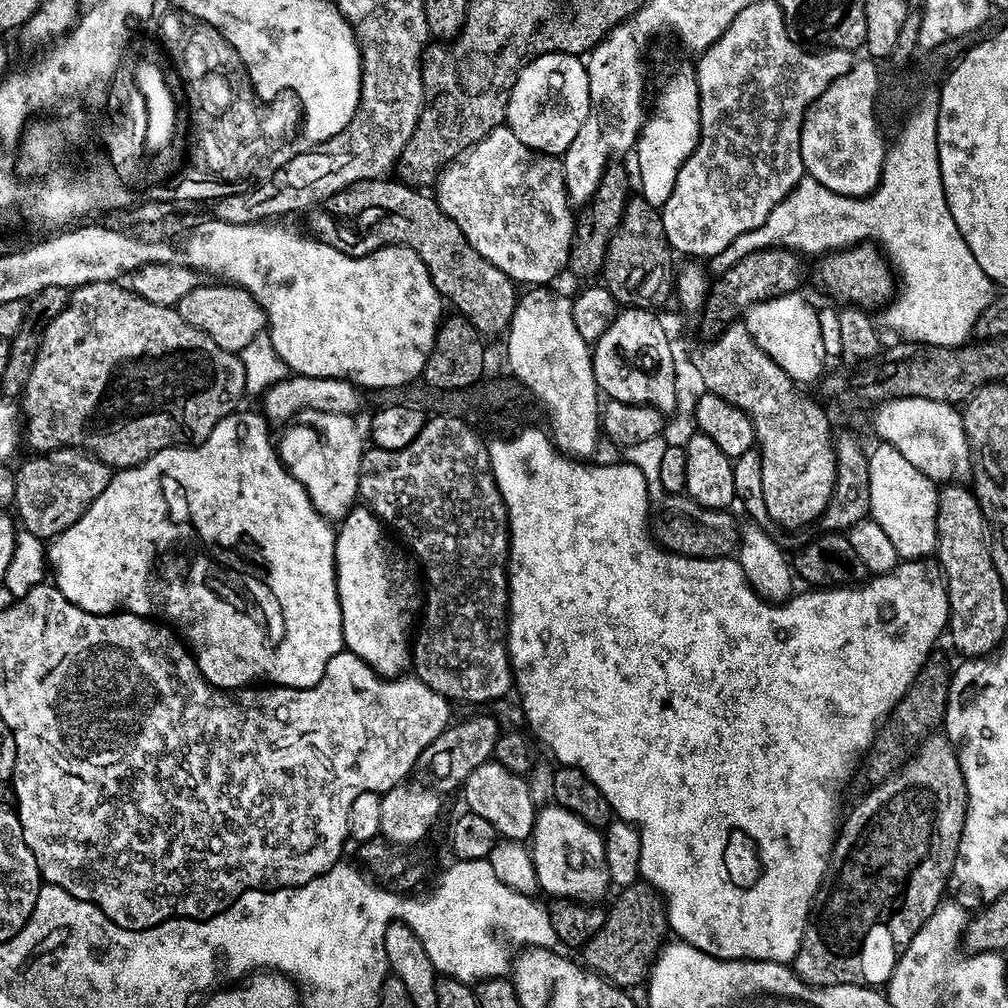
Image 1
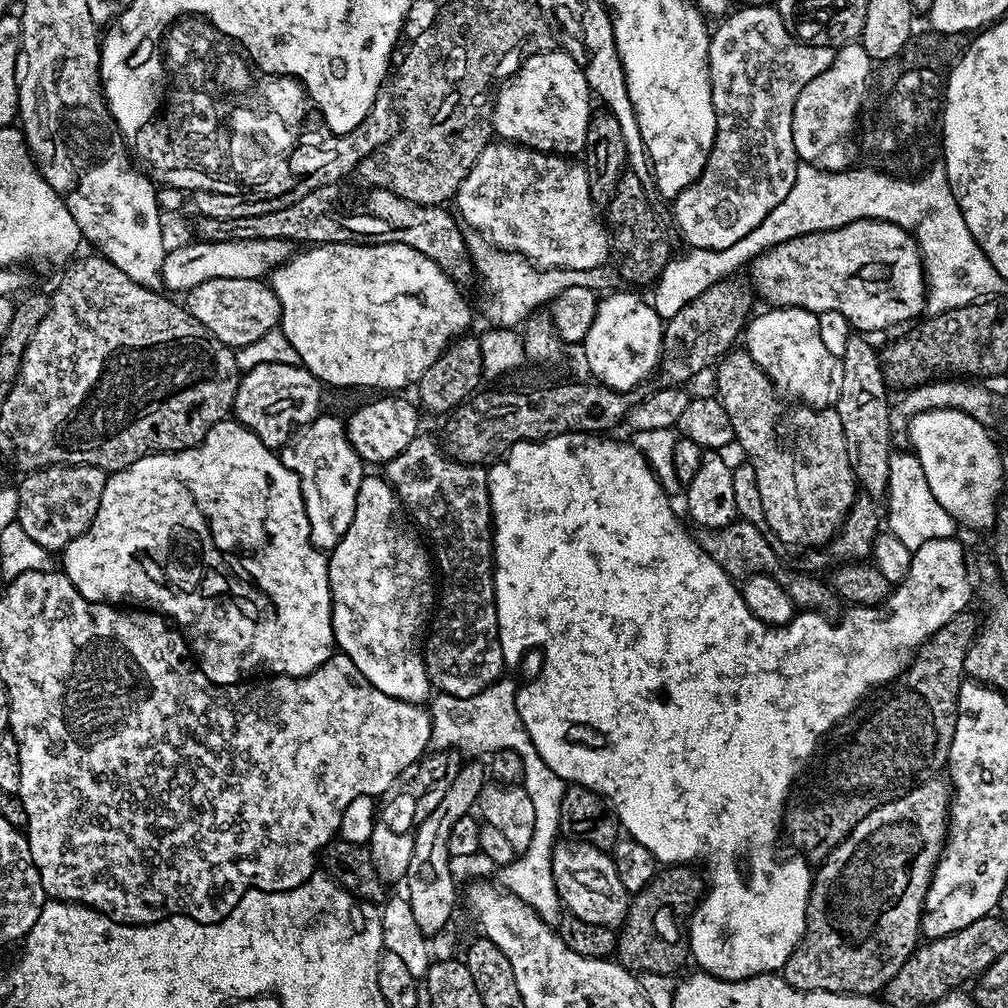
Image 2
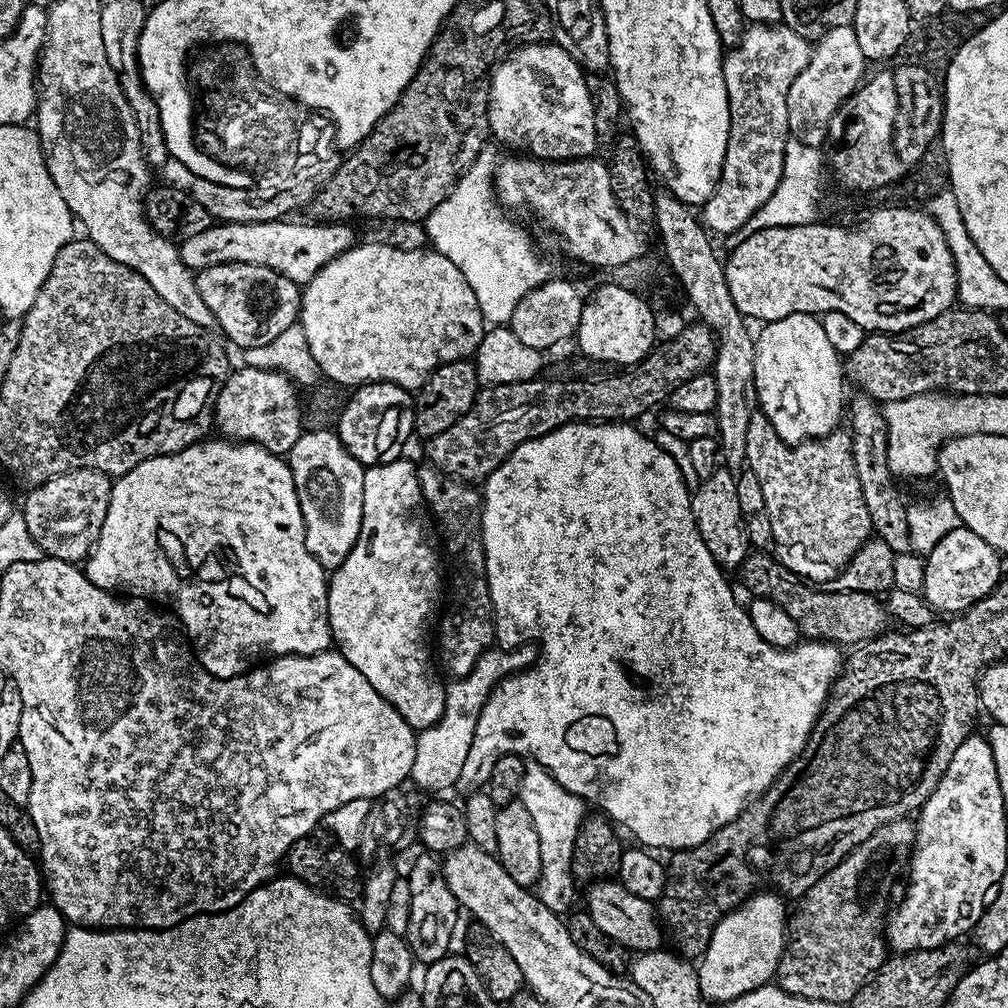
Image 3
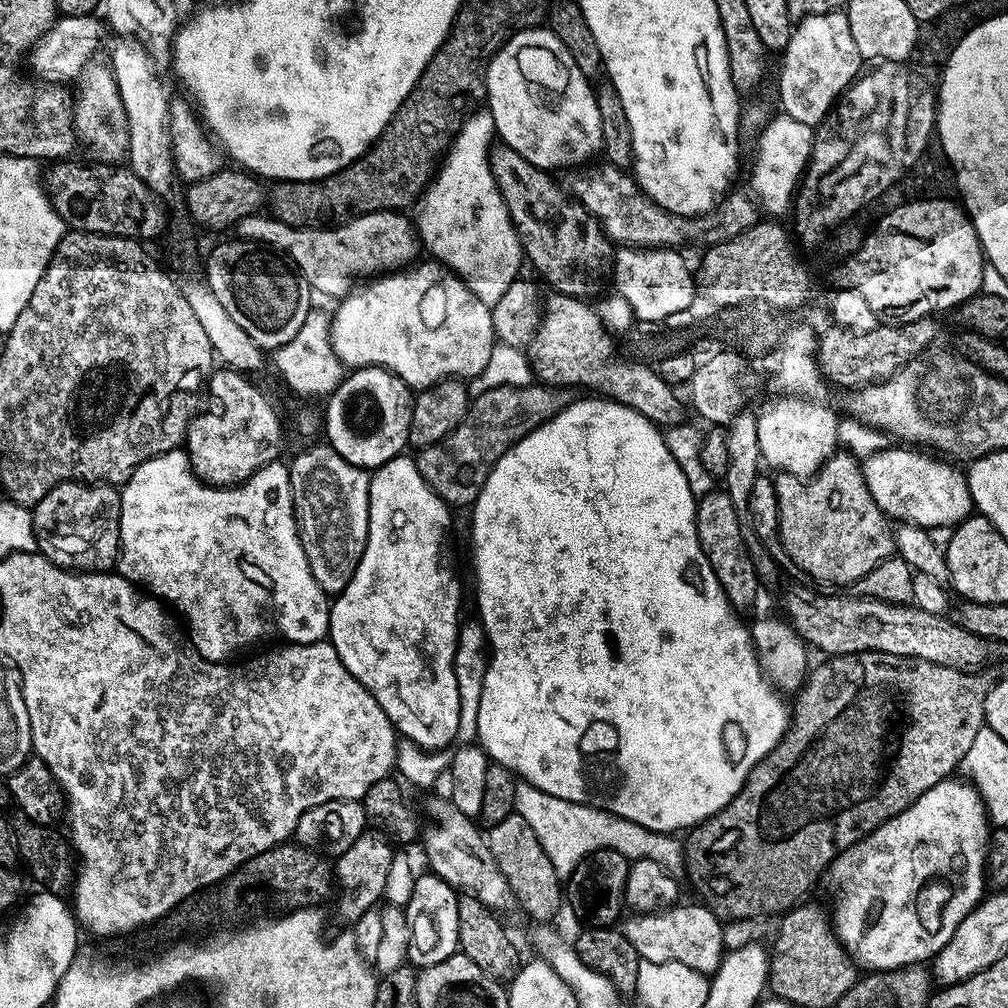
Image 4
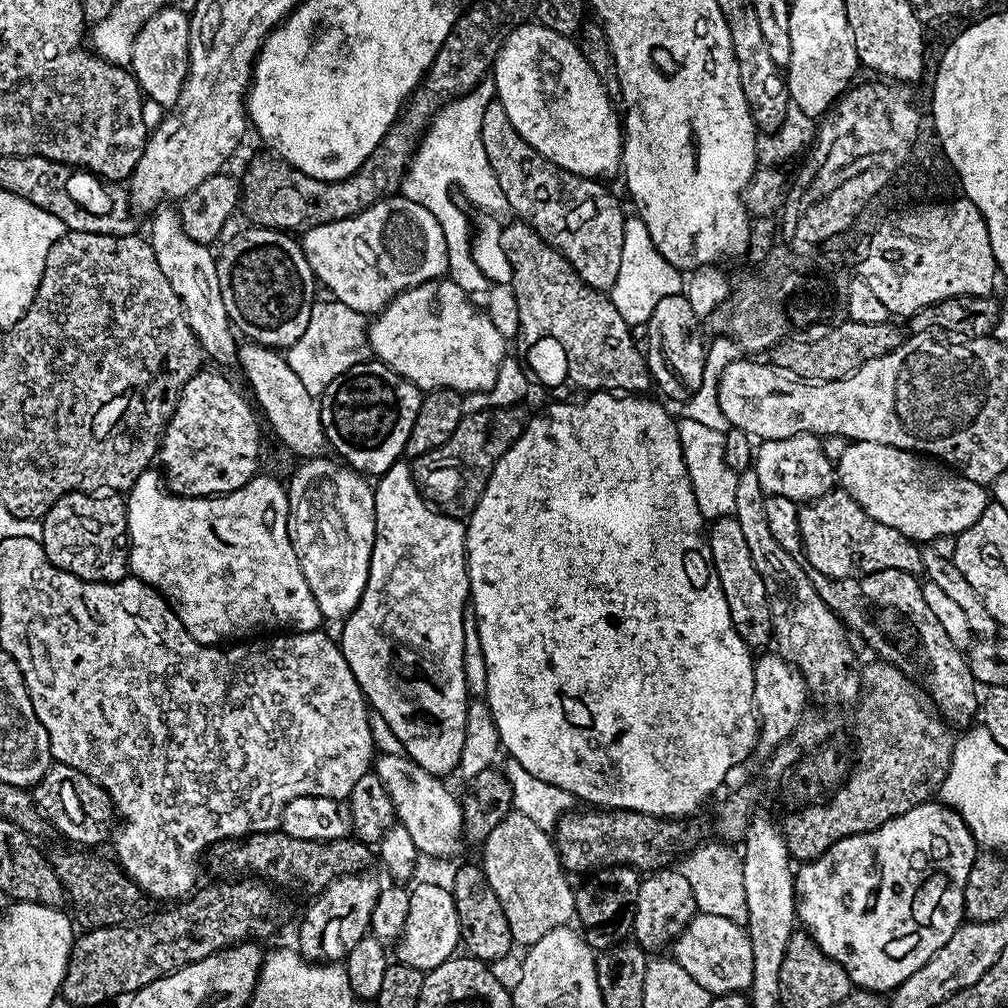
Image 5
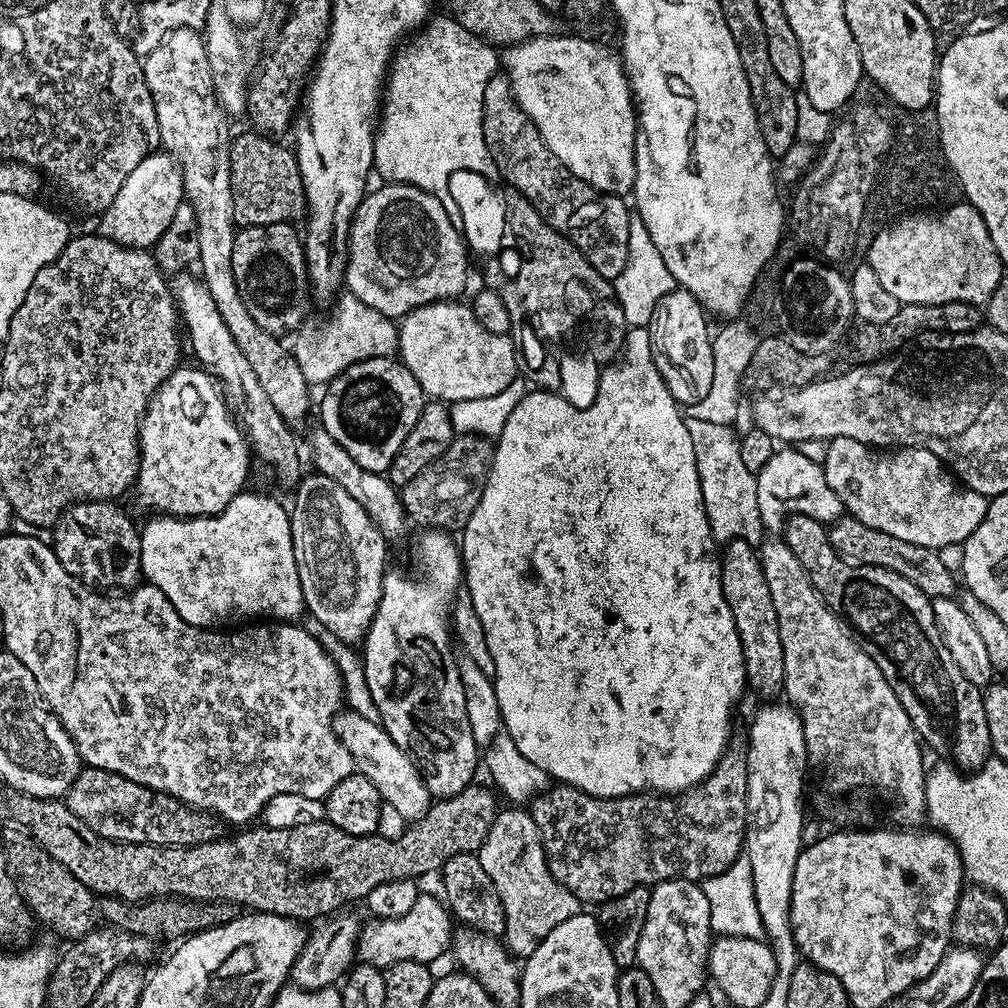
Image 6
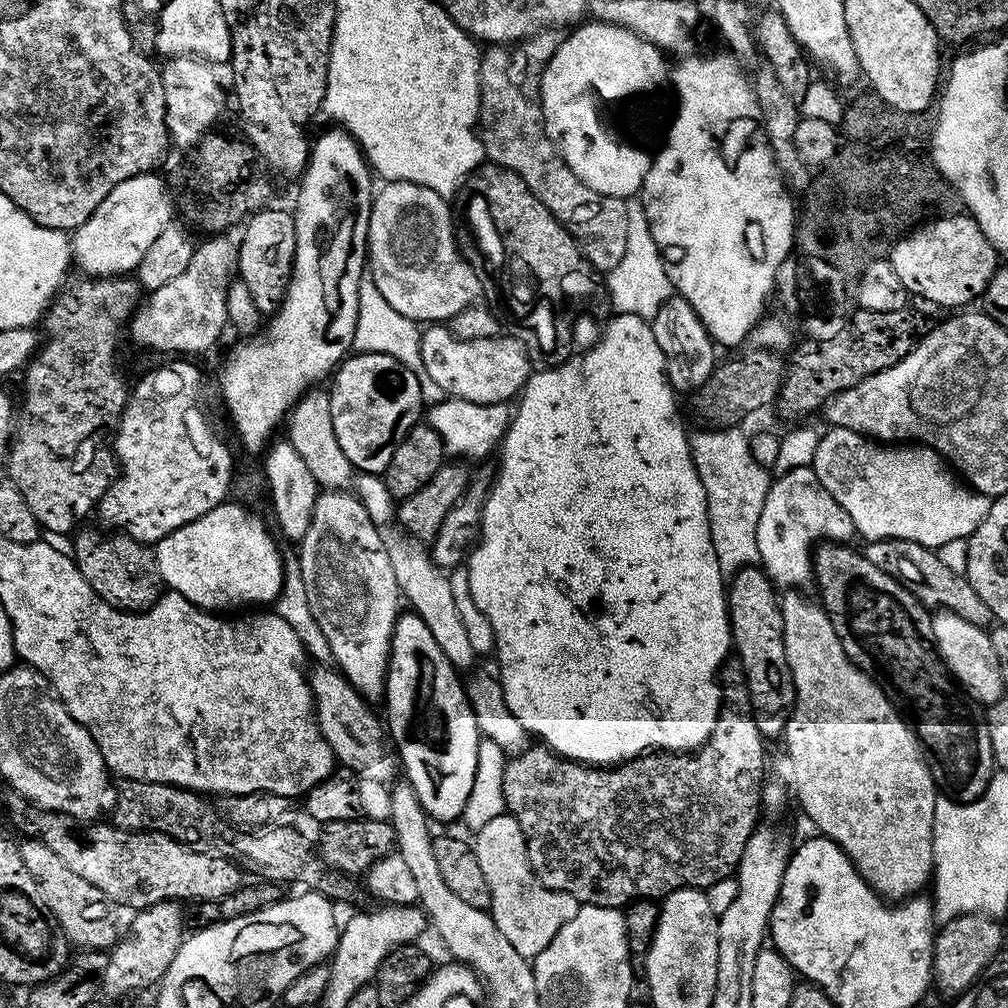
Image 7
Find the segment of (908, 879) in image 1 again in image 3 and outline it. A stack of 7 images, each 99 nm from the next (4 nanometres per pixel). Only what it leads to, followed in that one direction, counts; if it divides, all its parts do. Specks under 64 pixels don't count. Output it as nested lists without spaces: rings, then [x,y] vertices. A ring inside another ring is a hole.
[[[911,819],[895,820],[894,822],[886,822],[878,830],[874,830],[874,834],[870,834],[870,838],[866,838],[866,842],[862,842],[850,854],[846,854],[846,858],[842,858],[842,862],[838,862],[838,866],[834,866],[834,870],[830,870],[822,878],[818,878],[818,882],[814,882],[814,886],[810,886],[810,890],[806,890],[806,894],[799,897],[796,913],[791,913],[790,919],[786,924],[786,943],[784,953],[780,959],[780,965],[776,967],[775,983],[786,994],[794,994],[798,998],[806,998],[807,1000],[817,1000],[818,1002],[834,1002],[837,1006],[847,1005],[858,994],[858,990],[862,990],[864,983],[883,966],[886,957],[889,955],[890,948],[886,943],[886,913],[888,908],[888,895],[892,892],[892,883],[896,880],[896,875],[903,873],[909,867],[910,857],[914,851],[916,844],[916,826]]]

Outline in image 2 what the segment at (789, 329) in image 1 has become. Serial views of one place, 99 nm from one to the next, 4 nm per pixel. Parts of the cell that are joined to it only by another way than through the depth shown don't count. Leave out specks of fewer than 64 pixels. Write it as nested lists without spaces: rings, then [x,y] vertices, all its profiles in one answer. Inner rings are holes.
[[[769,307],[764,311],[749,319],[742,333],[743,347],[785,397],[793,396],[793,401],[804,406],[829,407],[838,391],[838,360],[822,343],[818,315],[802,308]]]

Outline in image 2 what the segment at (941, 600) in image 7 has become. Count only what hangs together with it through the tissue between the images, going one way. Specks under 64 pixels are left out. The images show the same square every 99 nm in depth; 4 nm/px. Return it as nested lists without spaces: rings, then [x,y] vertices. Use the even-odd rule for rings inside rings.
[[[733,350],[729,352],[727,356],[723,357],[723,359],[715,365],[714,373],[715,372],[715,395],[721,402],[723,402],[726,406],[726,410],[730,414],[734,432],[736,434],[735,443],[737,445],[740,444],[741,450],[748,455],[745,456],[747,463],[754,466],[754,474],[756,475],[756,481],[758,482],[758,494],[762,494],[762,510],[764,511],[764,523],[767,531],[771,533],[773,537],[776,535],[784,544],[809,544],[812,548],[818,547],[819,544],[826,543],[831,536],[833,539],[833,537],[839,533],[839,530],[844,524],[844,520],[848,517],[848,512],[851,510],[852,504],[858,495],[858,483],[856,476],[852,472],[852,467],[850,466],[850,454],[846,450],[846,438],[842,434],[842,418],[838,418],[835,407],[814,408],[811,406],[792,406],[796,408],[787,408],[787,406],[783,404],[785,401],[778,395],[777,389],[774,387],[770,377],[754,363],[752,355],[746,350]]]

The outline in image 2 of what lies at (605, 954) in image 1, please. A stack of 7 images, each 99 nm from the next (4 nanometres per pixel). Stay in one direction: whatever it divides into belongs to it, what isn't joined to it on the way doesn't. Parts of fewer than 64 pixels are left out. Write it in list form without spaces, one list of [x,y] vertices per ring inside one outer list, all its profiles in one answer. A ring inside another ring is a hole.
[[[686,864],[661,867],[656,877],[629,899],[628,913],[618,929],[614,953],[623,968],[633,974],[653,972],[672,976],[684,963],[689,963],[686,917],[706,891],[705,877],[694,869]]]

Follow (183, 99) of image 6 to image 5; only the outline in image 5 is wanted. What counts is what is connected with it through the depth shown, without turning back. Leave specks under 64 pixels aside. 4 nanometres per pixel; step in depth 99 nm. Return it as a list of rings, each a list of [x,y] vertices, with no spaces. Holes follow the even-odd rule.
[[[163,8],[143,24],[133,46],[130,71],[149,101],[171,109],[180,101],[180,91],[188,79],[189,15],[178,8]]]

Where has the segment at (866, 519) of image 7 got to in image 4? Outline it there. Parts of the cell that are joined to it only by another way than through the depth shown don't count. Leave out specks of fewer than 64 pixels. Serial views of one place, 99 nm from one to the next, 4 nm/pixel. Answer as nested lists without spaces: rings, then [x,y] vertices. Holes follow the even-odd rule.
[[[889,446],[881,452],[875,452],[873,456],[863,457],[862,460],[866,486],[885,516],[896,522],[931,529],[955,526],[973,515],[967,475],[961,469],[959,472],[955,463],[912,446],[896,447],[900,448]]]

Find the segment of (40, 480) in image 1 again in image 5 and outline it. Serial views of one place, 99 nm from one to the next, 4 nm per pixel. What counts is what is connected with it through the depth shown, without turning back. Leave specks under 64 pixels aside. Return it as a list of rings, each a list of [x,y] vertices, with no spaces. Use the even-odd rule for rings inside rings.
[[[71,492],[42,517],[42,534],[39,541],[44,546],[46,558],[56,568],[74,574],[83,580],[98,584],[117,584],[129,575],[128,566],[128,505],[125,497],[120,494],[93,494],[91,492]]]

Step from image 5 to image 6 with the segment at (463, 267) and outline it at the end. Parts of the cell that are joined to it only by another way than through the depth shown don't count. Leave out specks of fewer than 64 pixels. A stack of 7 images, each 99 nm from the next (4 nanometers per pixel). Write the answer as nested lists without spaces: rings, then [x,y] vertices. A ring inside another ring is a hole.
[[[448,14],[437,20],[429,19],[411,40],[408,52],[400,50],[395,53],[386,77],[386,87],[382,92],[382,119],[372,142],[374,172],[381,176],[381,181],[409,184],[429,192],[452,214],[456,212],[456,206],[450,181],[456,172],[474,171],[489,178],[497,175],[496,164],[482,134],[482,98],[488,83],[497,76],[502,60],[499,55],[496,57],[498,52],[493,45],[464,29]]]

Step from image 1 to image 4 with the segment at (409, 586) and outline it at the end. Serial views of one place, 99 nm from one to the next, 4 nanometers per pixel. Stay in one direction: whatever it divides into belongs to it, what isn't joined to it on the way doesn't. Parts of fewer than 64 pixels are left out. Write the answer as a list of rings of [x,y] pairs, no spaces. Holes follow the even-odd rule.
[[[401,454],[386,462],[382,467],[371,473],[368,481],[368,537],[366,546],[362,550],[362,558],[350,578],[350,582],[341,592],[335,593],[328,609],[327,639],[334,646],[338,658],[342,658],[342,666],[354,674],[362,686],[382,706],[386,718],[395,726],[397,733],[407,743],[416,744],[422,750],[444,750],[447,744],[461,733],[460,727],[460,695],[458,694],[458,678],[454,674],[454,654],[456,653],[456,640],[460,636],[462,615],[460,616],[460,580],[452,569],[452,548],[448,545],[447,528],[452,524],[453,513],[444,499],[422,478],[415,459],[408,454]]]

